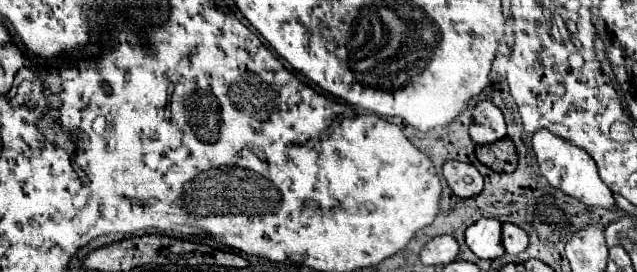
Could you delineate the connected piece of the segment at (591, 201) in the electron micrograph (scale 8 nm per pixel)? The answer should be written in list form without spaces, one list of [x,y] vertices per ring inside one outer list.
[[[548,129],[536,131],[532,137],[532,143],[534,143],[534,153],[536,153],[536,159],[540,165],[540,173],[548,179],[550,185],[562,189],[566,195],[576,197],[578,201],[582,201],[586,205],[614,207],[612,191],[602,183],[602,179],[598,177],[596,163],[592,161],[592,157],[582,147],[576,147],[562,137],[552,135]]]

